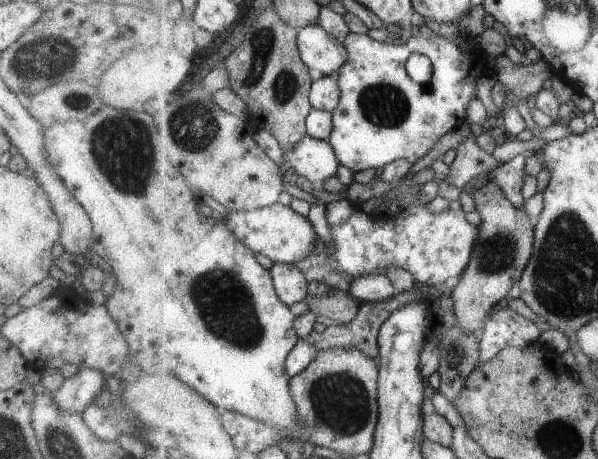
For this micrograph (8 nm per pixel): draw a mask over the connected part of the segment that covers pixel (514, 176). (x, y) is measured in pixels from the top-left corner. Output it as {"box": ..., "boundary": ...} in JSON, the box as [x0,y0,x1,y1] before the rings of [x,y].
{"box":[486,154,528,209],"boundary":[[[528,154],[517,155],[507,163],[500,165],[496,171],[486,175],[489,181],[495,182],[504,189],[504,193],[519,209],[524,209],[524,203],[526,203],[522,197],[522,189],[524,189],[524,181],[526,181],[525,167]]]}

